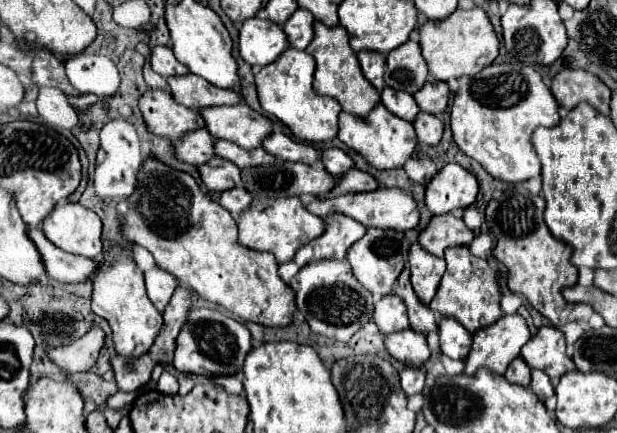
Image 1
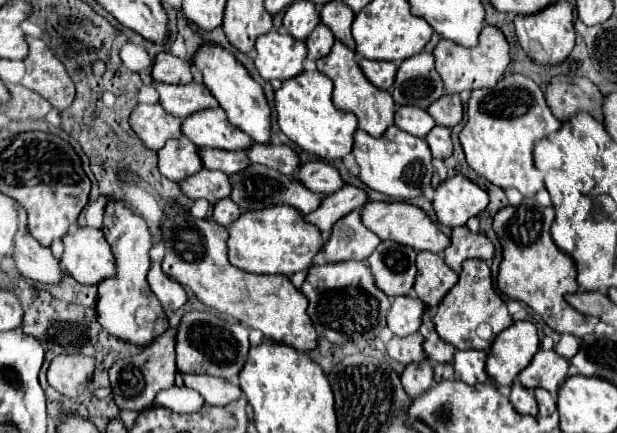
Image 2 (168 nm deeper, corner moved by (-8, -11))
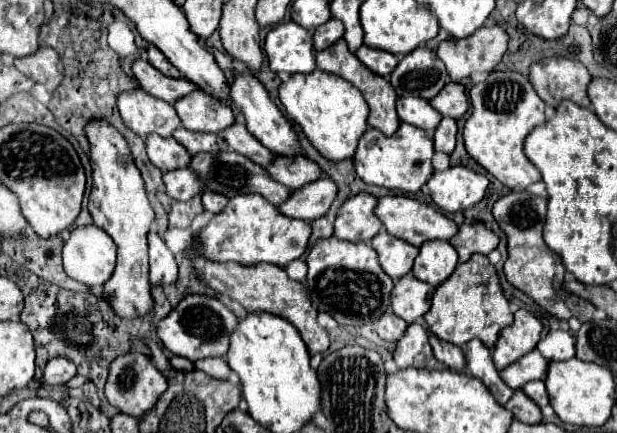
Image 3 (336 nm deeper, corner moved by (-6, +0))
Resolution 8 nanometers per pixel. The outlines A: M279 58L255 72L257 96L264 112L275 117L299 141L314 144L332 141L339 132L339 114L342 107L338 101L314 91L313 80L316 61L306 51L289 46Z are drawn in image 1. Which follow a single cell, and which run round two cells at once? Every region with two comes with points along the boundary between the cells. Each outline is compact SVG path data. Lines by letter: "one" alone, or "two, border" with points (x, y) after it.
A: one

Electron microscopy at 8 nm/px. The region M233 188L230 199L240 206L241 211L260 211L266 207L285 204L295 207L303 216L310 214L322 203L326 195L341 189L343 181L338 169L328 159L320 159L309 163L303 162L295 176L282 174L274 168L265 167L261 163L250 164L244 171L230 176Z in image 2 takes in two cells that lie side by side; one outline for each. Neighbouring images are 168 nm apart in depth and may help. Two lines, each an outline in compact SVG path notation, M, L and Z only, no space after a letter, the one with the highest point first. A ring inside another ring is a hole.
M328 159L303 162L295 178L302 182L307 190L315 191L315 194L331 195L345 184L338 169L331 165Z
M261 163L250 164L244 171L230 176L233 188L230 199L240 206L241 211L260 211L266 207L285 204L295 207L295 210L302 213L303 216L310 214L322 203L326 195L315 194L315 191L307 190L302 182L298 182L295 176L282 174L274 168L265 167Z

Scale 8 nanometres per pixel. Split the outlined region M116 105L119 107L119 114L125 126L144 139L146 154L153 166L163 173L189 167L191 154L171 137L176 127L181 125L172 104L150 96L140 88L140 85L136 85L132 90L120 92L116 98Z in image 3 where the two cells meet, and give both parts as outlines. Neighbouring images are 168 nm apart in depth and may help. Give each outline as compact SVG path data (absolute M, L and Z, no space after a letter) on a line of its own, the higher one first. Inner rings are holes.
M140 85L120 92L116 105L125 126L143 139L151 134L158 134L163 138L171 137L176 127L181 125L172 104L150 96Z
M151 134L145 136L144 144L150 163L163 173L189 167L191 154L174 138Z

